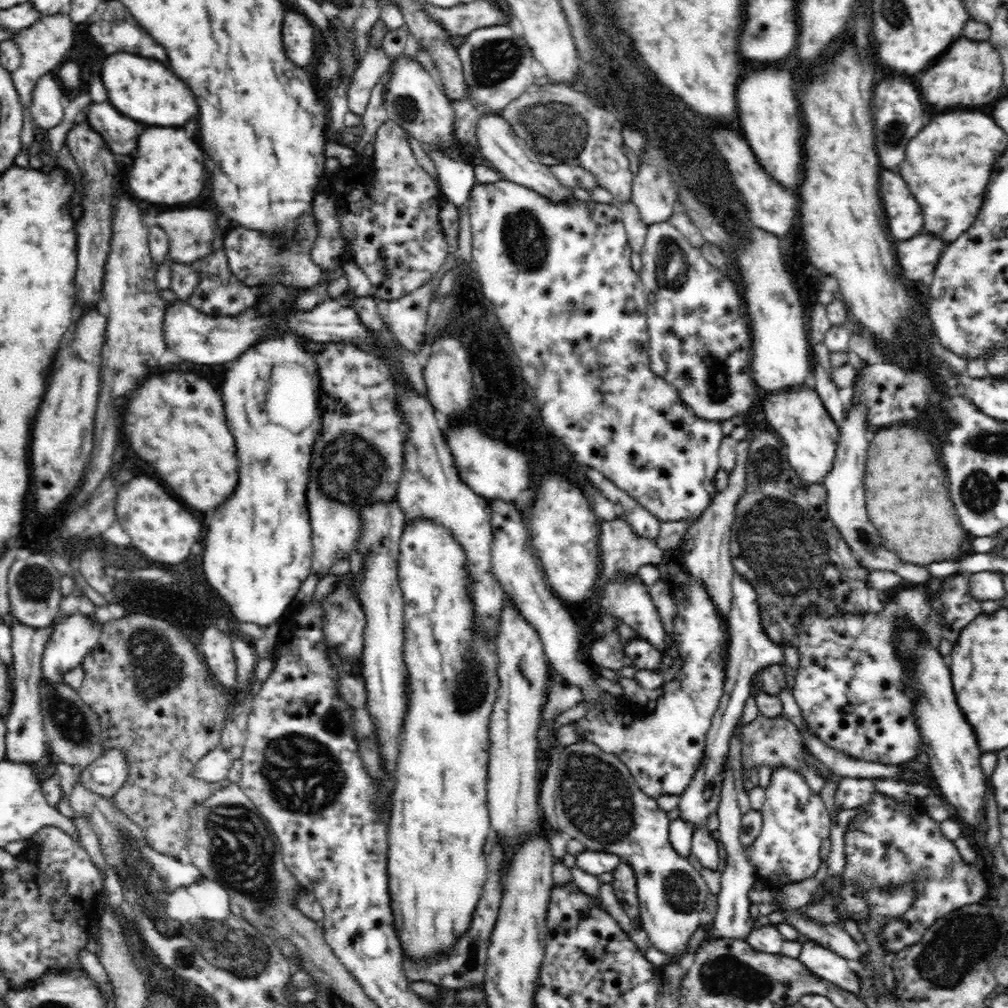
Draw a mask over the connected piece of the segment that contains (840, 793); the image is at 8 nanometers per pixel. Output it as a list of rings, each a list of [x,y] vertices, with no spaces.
[[[843,777],[838,783],[834,802],[835,809],[850,810],[870,804],[876,794],[874,779]]]

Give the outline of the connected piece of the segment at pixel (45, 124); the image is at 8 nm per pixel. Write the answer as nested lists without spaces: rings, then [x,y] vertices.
[[[53,72],[41,76],[32,91],[31,117],[35,126],[51,129],[58,126],[65,115],[67,93],[58,85]]]

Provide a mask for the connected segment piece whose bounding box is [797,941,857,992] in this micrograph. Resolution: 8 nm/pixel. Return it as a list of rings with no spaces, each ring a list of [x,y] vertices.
[[[813,941],[806,942],[801,946],[801,954],[797,958],[816,976],[833,982],[848,992],[856,990],[857,976],[852,972],[850,961],[827,947]]]

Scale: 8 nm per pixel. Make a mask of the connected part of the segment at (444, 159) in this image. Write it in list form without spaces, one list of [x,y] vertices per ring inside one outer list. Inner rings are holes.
[[[434,147],[427,154],[434,161],[436,175],[438,175],[436,179],[443,198],[454,203],[459,212],[464,208],[464,211],[469,213],[468,196],[470,190],[477,184],[474,161],[452,160]]]

